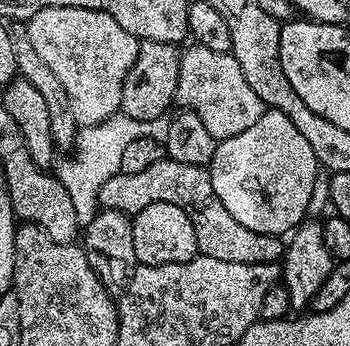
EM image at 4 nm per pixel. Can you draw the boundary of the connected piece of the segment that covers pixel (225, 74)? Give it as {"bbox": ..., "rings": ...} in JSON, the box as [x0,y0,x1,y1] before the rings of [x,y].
{"bbox":[175,43,266,141],"rings":[[[197,43],[180,51],[175,102],[181,103],[179,106],[185,111],[193,111],[202,125],[206,125],[210,137],[218,141],[234,137],[242,133],[242,129],[250,129],[266,110],[262,97],[250,89],[242,65],[238,65],[231,53],[214,53],[214,49],[206,49]]]}

